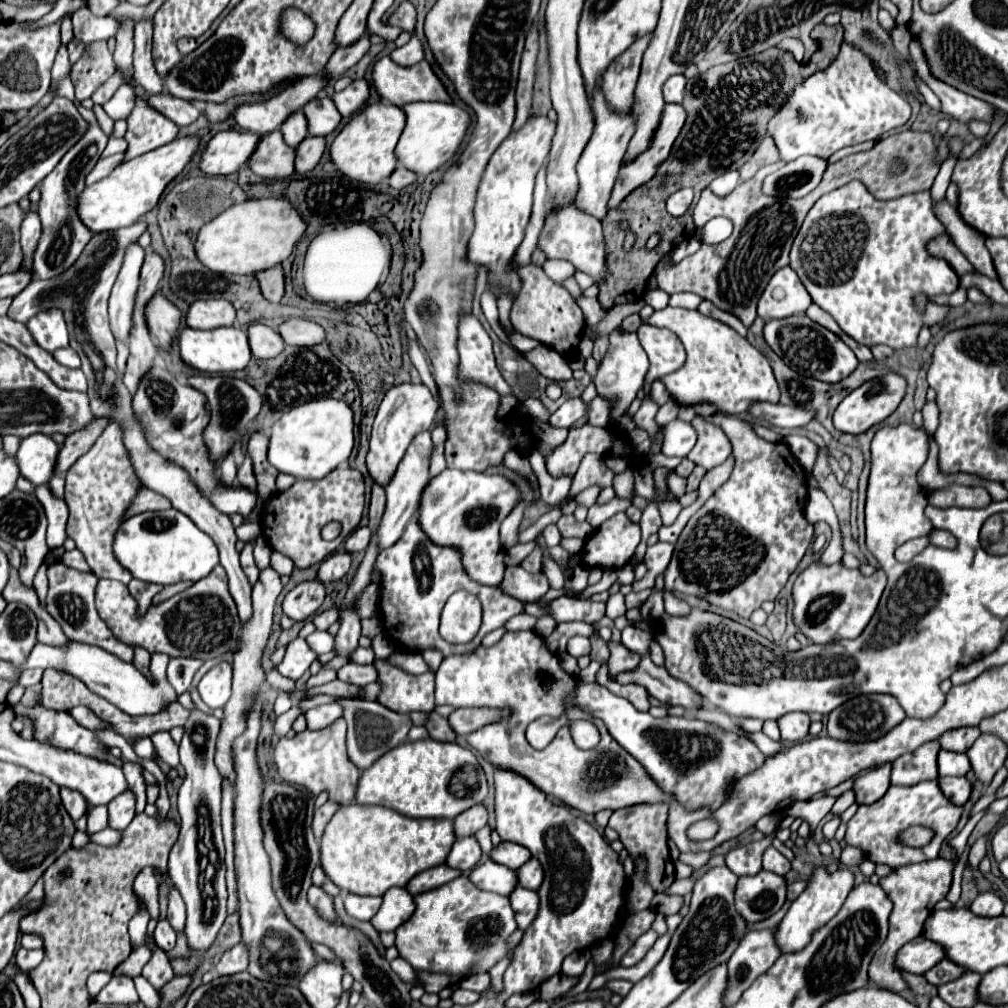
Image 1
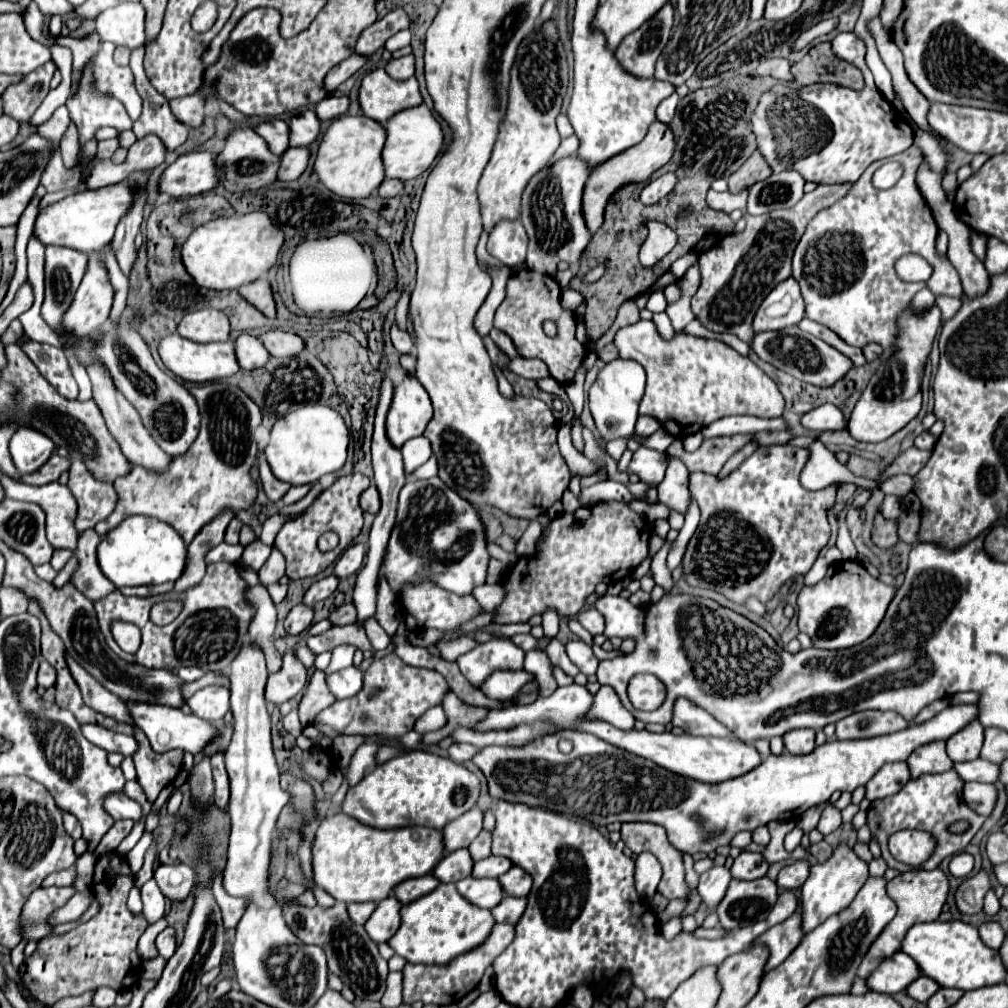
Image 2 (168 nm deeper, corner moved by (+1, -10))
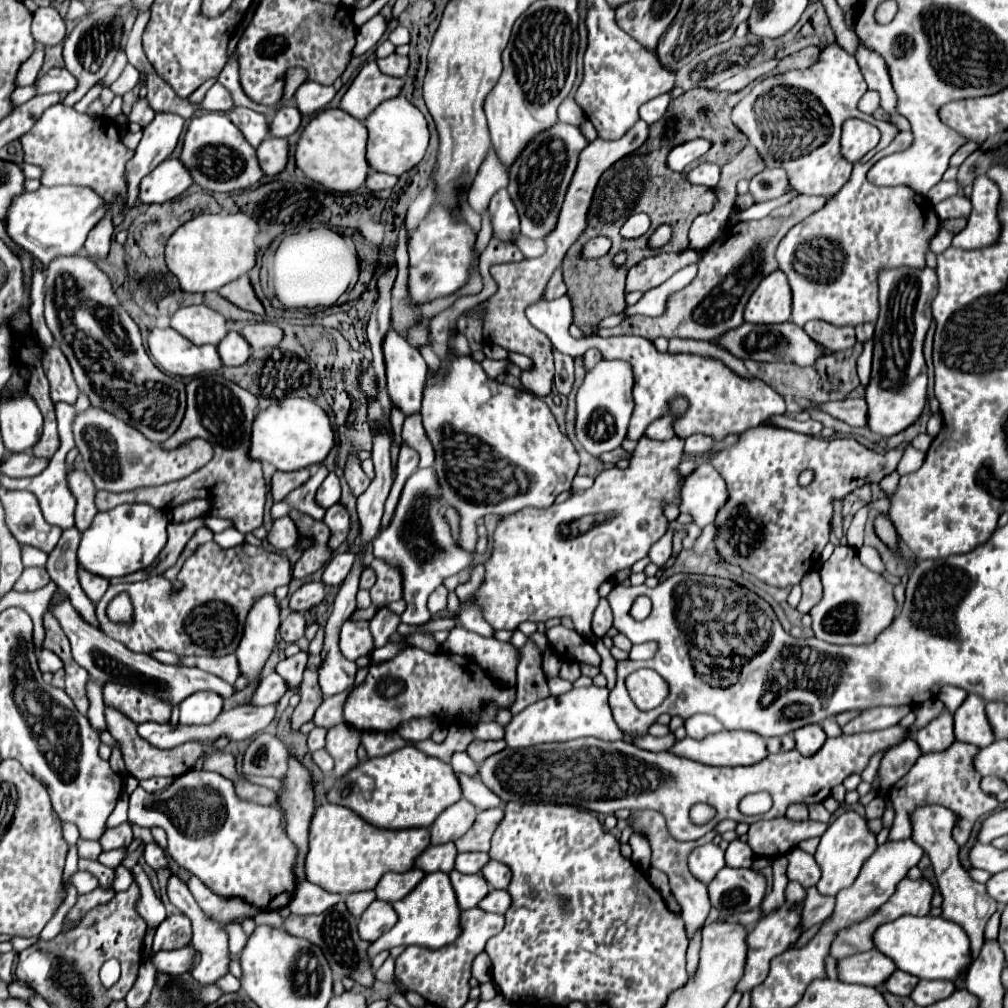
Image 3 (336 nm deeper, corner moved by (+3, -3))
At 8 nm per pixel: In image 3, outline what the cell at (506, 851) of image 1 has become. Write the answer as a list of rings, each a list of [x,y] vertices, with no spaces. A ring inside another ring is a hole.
[[[459,853],[455,859],[455,869],[459,873],[479,873],[487,861],[487,853]]]

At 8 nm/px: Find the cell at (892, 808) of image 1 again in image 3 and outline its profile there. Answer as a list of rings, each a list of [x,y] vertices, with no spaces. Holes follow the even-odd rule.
[[[953,743],[949,749],[945,751],[933,751],[933,753],[923,753],[917,763],[911,767],[911,771],[891,789],[889,797],[893,801],[895,807],[895,821],[893,821],[893,829],[889,839],[909,839],[911,837],[911,811],[917,805],[923,803],[937,803],[943,805],[947,809],[951,809],[957,815],[957,823],[953,829],[953,839],[963,845],[969,835],[971,835],[971,827],[973,823],[989,813],[995,811],[999,807],[999,801],[993,799],[991,795],[985,795],[979,787],[981,783],[981,775],[975,771],[973,767],[973,755],[977,755],[981,747],[969,747],[969,743]]]

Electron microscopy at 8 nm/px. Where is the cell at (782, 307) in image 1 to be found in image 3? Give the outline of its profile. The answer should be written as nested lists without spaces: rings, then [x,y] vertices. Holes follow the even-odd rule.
[[[773,271],[767,275],[753,295],[749,297],[745,305],[743,319],[747,323],[763,323],[763,325],[773,325],[773,323],[785,323],[791,317],[791,291],[789,283],[783,271]]]

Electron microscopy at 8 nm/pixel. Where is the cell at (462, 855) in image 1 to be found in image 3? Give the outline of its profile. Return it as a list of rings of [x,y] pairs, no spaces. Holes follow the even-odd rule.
[[[443,843],[443,845],[431,845],[427,847],[417,859],[415,865],[417,869],[425,871],[425,873],[433,873],[433,871],[443,871],[449,873],[453,869],[457,857],[457,849],[453,843]]]

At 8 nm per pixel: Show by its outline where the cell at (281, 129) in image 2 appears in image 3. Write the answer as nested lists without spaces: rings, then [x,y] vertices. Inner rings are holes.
[[[233,107],[229,113],[229,119],[233,121],[233,125],[245,135],[247,143],[253,147],[259,147],[259,143],[269,137],[269,123],[267,117],[247,109],[247,107]]]

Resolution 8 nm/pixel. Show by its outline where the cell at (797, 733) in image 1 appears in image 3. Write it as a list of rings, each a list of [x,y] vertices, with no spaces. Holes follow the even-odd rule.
[[[809,725],[809,727],[801,727],[795,733],[795,741],[797,741],[797,751],[805,757],[815,755],[823,743],[825,743],[825,731],[821,729],[821,725]]]

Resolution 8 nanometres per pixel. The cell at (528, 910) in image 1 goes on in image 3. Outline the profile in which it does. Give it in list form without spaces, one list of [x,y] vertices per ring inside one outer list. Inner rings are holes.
[[[491,891],[485,899],[481,899],[479,907],[483,911],[491,911],[491,913],[499,913],[503,915],[511,905],[511,897],[507,891]]]

